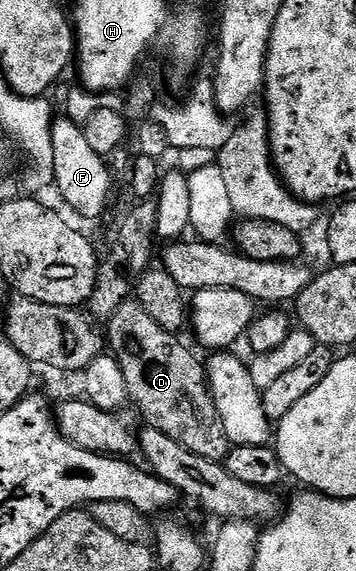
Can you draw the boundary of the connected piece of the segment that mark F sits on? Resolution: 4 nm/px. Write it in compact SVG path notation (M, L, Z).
M67 117L53 120L51 141L54 150L54 187L65 203L86 219L103 215L112 193L112 175L105 158L87 144L83 128Z

